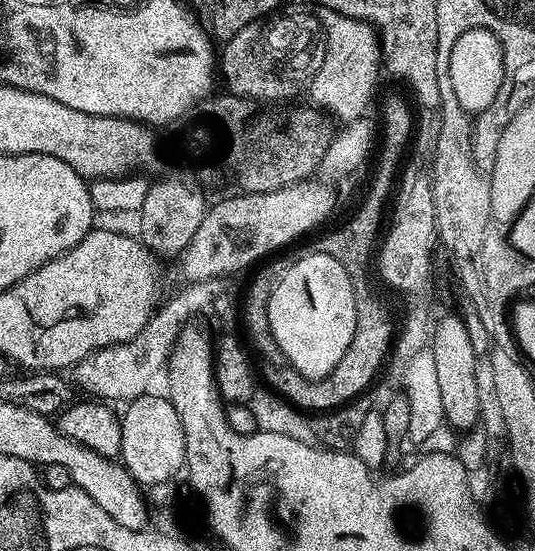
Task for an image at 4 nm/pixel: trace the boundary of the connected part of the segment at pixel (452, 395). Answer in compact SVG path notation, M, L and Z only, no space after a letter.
M452 315L441 317L432 330L430 348L438 371L444 420L449 426L452 424L454 428L460 429L459 431L471 431L481 424L480 377L476 374L476 345L472 342L472 333L462 318Z

